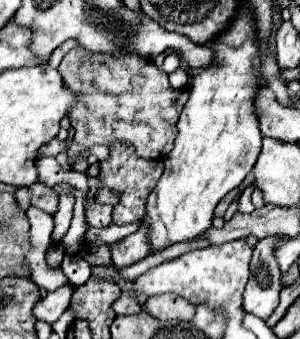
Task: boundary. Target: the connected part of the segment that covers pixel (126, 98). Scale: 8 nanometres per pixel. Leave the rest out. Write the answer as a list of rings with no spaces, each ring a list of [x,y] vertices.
[[[72,48],[60,68],[58,68],[60,76],[64,78],[64,82],[68,84],[68,88],[78,96],[76,104],[70,108],[68,112],[68,118],[70,118],[70,124],[74,126],[76,134],[74,134],[74,140],[72,140],[72,146],[68,148],[68,166],[74,168],[74,164],[80,160],[80,158],[88,158],[88,148],[90,146],[96,146],[96,144],[104,144],[104,146],[110,146],[110,144],[126,144],[126,146],[134,146],[136,148],[136,156],[142,156],[142,158],[162,158],[162,156],[168,156],[168,152],[174,148],[174,140],[176,140],[176,122],[178,122],[178,116],[188,100],[188,94],[190,94],[190,88],[184,86],[184,88],[172,88],[170,82],[168,82],[168,74],[158,70],[154,62],[150,60],[142,60],[134,54],[128,54],[128,56],[122,56],[122,58],[112,58],[112,56],[102,56],[102,54],[92,54],[92,52],[86,52],[84,48]]]

